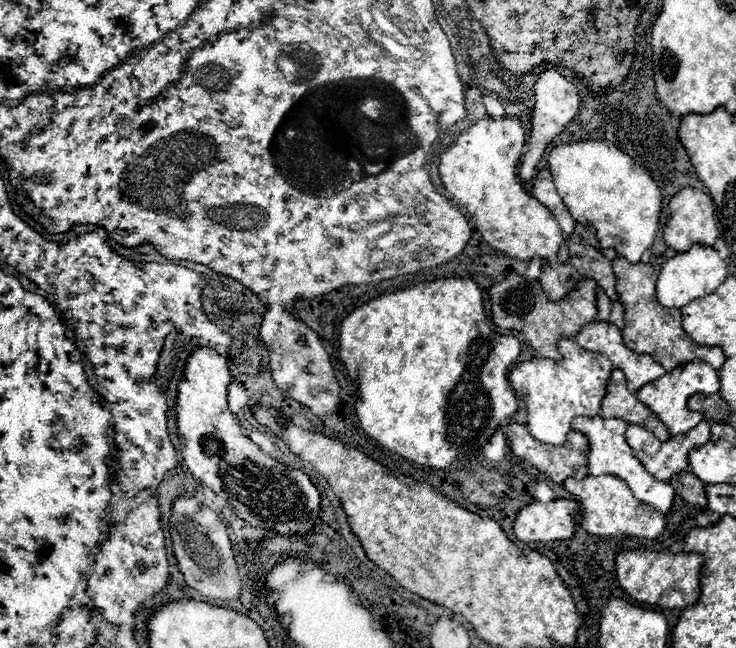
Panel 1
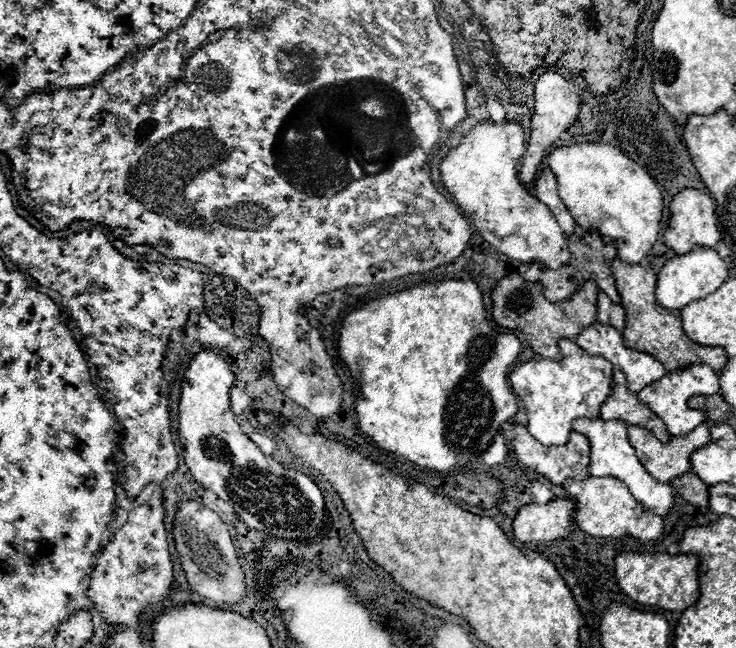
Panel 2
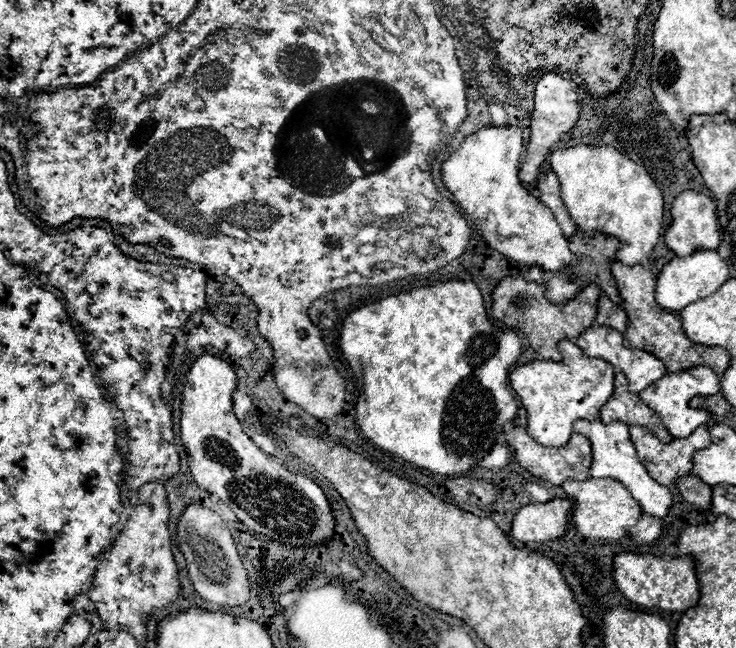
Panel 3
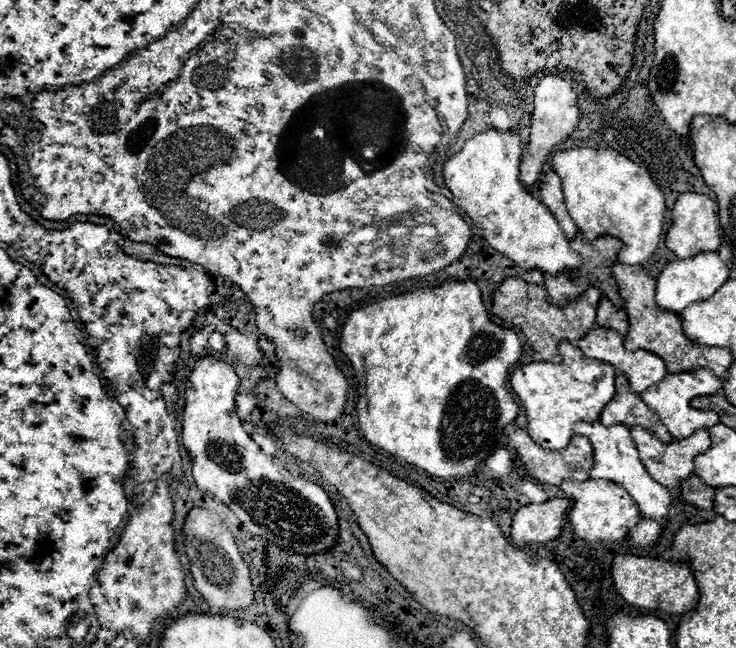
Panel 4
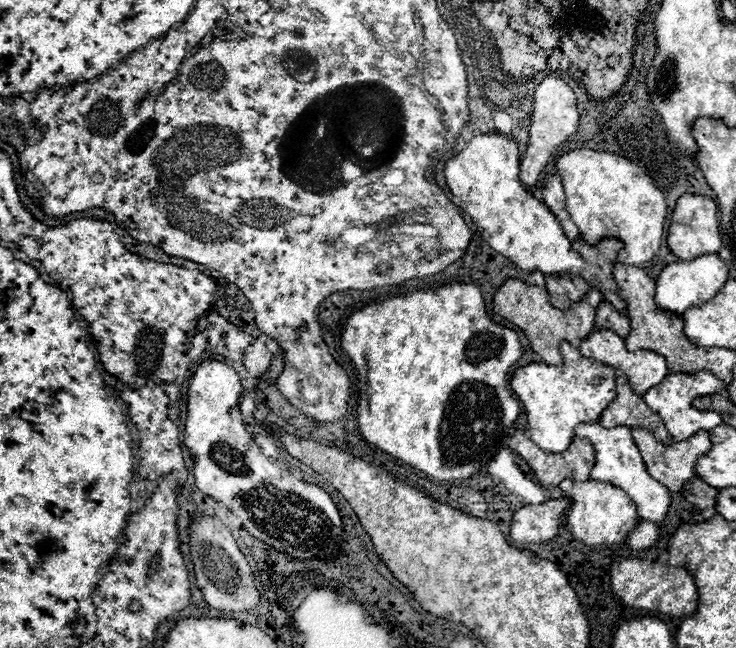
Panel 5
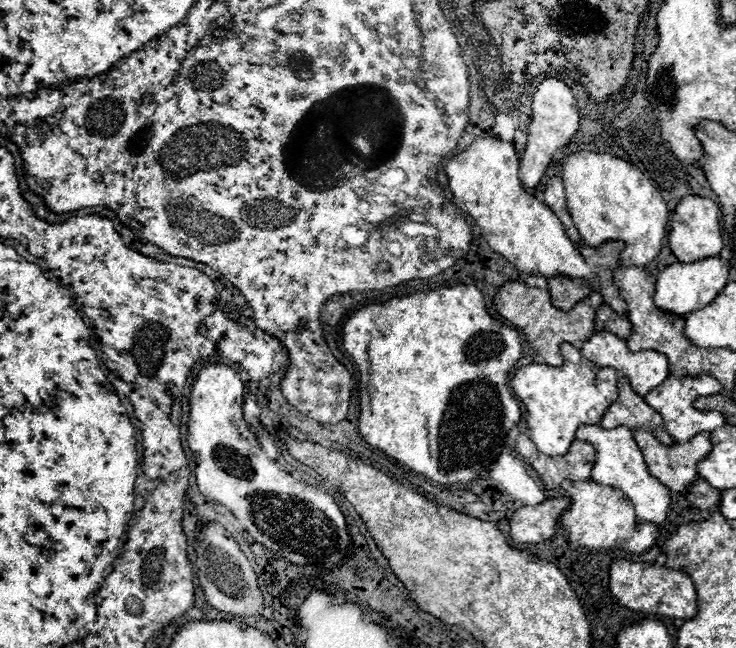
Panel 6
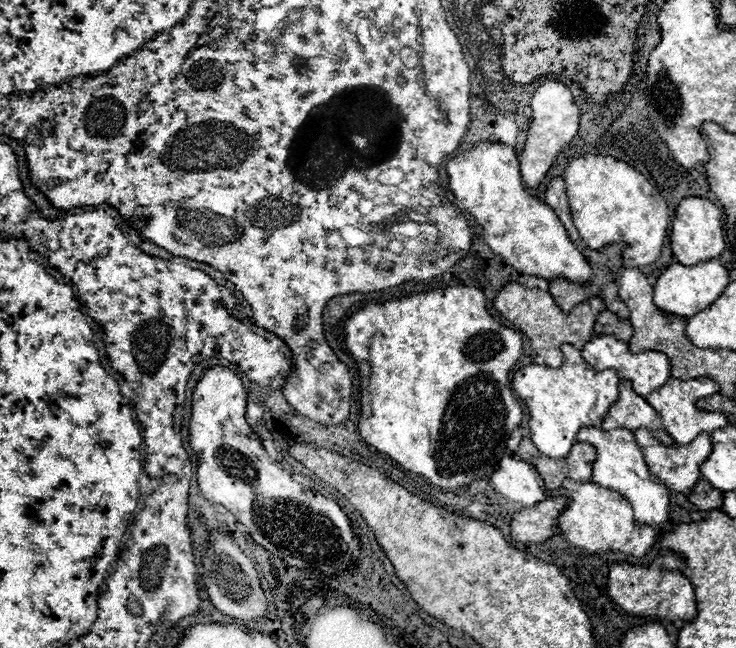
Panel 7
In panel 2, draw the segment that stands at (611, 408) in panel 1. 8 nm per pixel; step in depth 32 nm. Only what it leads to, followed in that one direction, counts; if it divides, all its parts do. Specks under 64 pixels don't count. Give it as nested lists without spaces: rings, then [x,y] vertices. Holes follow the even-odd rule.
[[[616,370],[614,376],[612,376],[612,390],[610,390],[610,396],[602,404],[600,418],[604,418],[604,420],[612,420],[612,418],[624,420],[626,424],[636,424],[636,426],[642,426],[642,428],[654,432],[660,442],[670,440],[670,434],[666,432],[664,422],[650,408],[646,408],[636,398],[636,394],[628,392],[624,374],[620,370]]]

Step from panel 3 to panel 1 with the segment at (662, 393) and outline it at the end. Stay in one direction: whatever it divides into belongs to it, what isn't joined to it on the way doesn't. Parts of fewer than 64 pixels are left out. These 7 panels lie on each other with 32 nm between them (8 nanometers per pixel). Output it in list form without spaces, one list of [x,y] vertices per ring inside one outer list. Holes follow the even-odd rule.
[[[692,362],[692,364],[682,364],[682,366],[666,372],[664,376],[660,376],[660,380],[656,380],[652,384],[646,384],[644,388],[640,388],[640,392],[636,392],[636,398],[642,404],[646,404],[668,426],[668,432],[672,436],[676,436],[676,434],[684,434],[684,432],[692,430],[702,420],[700,412],[688,410],[686,400],[692,394],[716,394],[718,390],[720,390],[720,380],[718,380],[716,370],[710,364]]]

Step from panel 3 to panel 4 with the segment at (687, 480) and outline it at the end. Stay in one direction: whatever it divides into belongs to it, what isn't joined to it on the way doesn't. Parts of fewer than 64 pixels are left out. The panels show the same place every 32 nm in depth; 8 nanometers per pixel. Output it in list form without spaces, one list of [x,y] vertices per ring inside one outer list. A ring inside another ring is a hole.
[[[690,476],[680,482],[680,494],[684,500],[698,508],[712,508],[714,504],[714,488],[704,484],[698,476]]]

